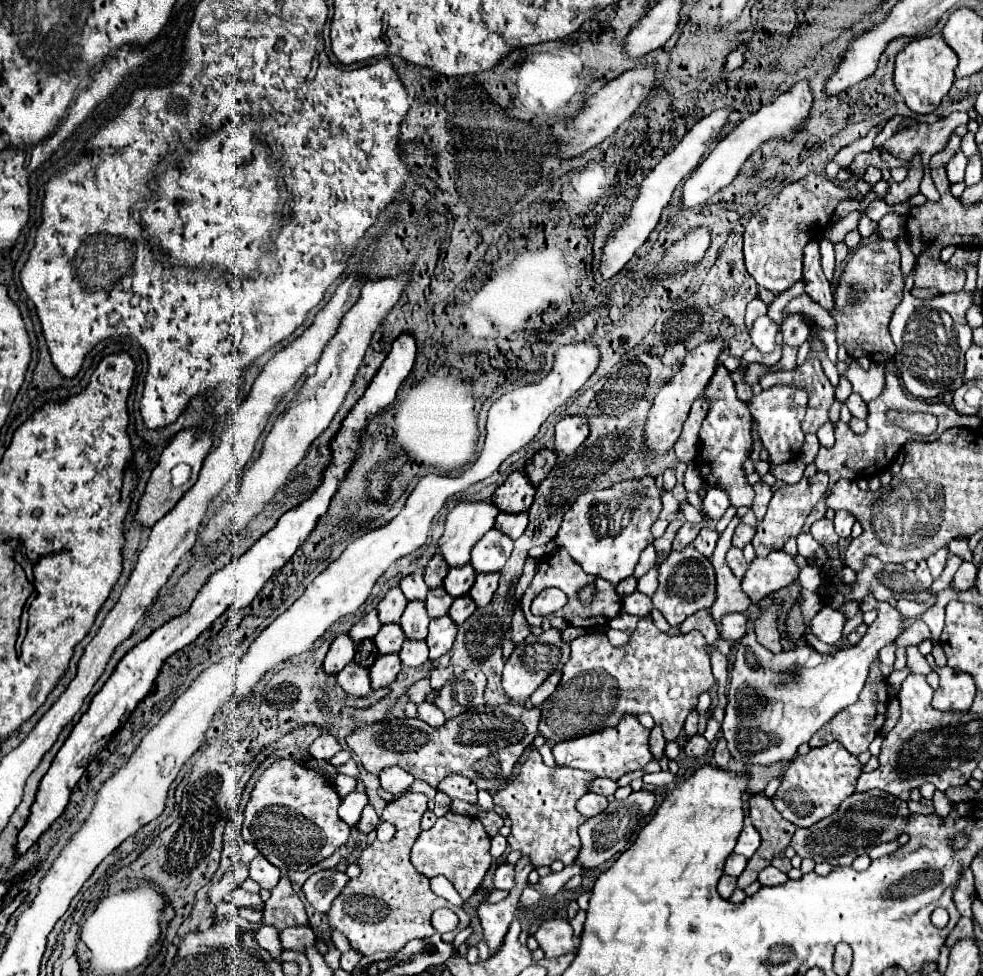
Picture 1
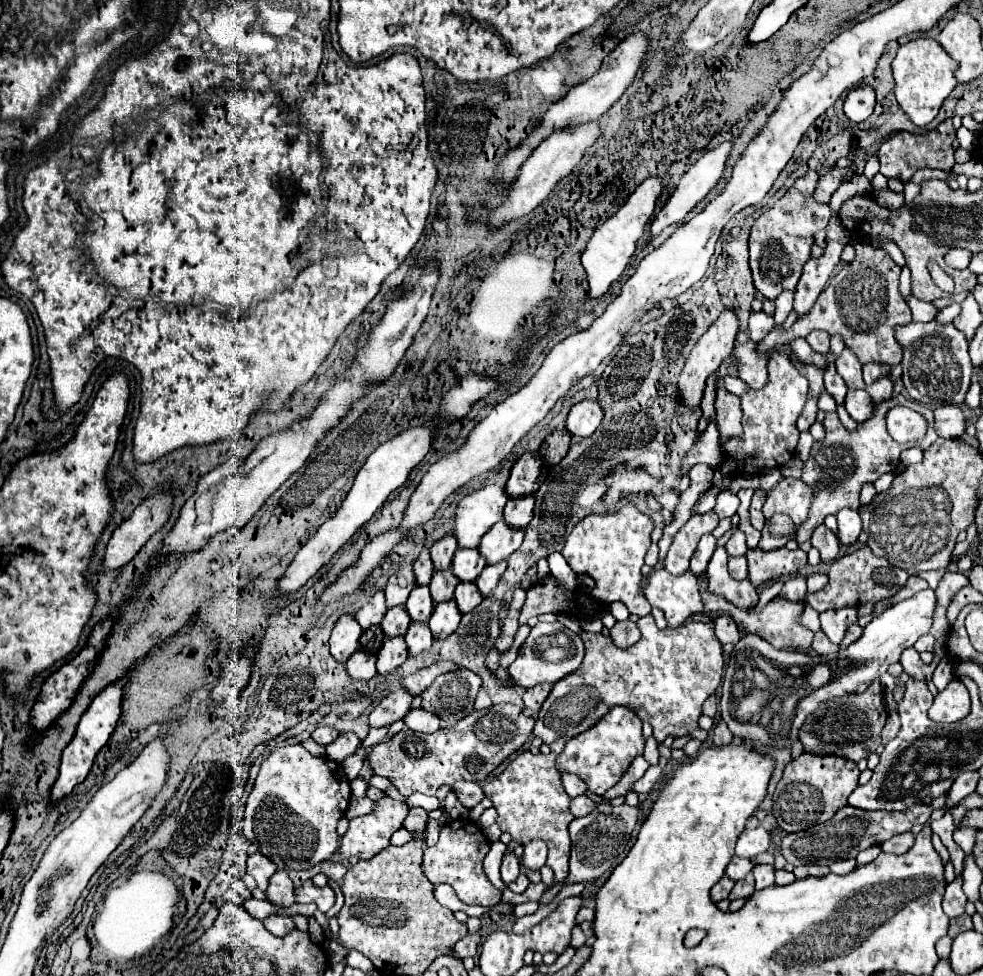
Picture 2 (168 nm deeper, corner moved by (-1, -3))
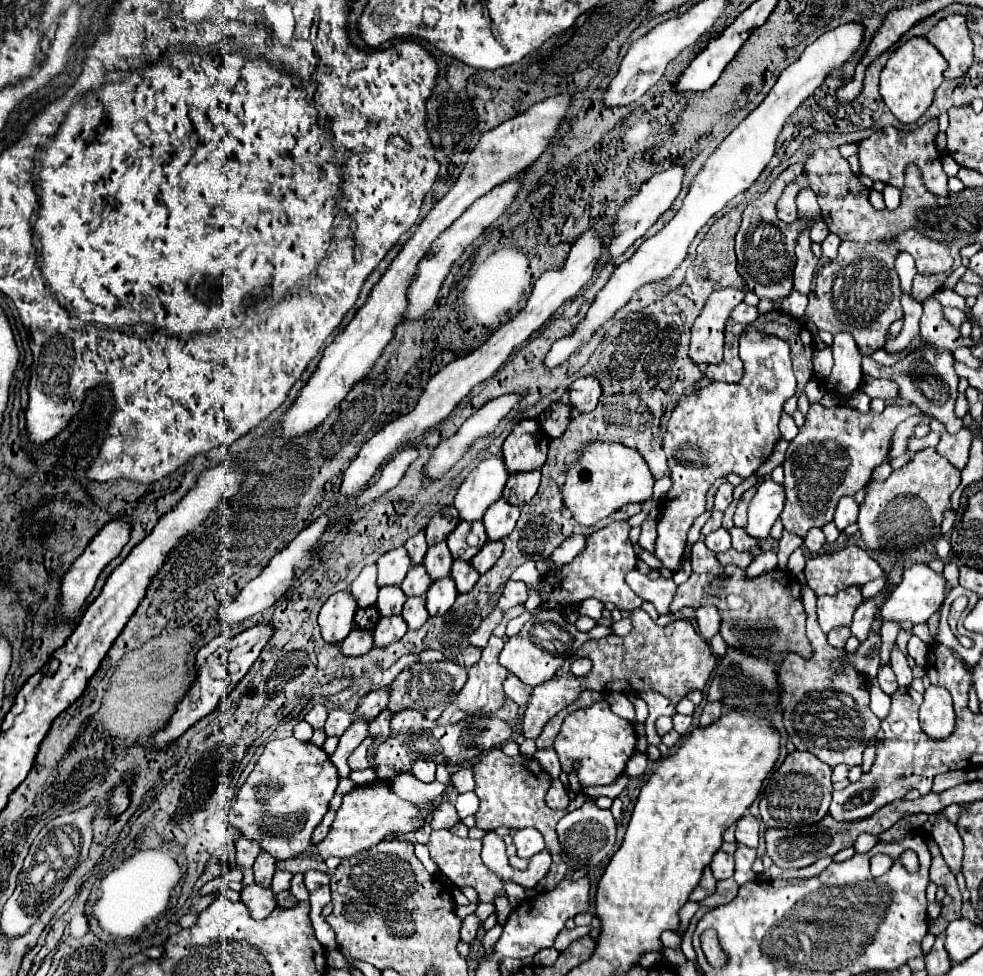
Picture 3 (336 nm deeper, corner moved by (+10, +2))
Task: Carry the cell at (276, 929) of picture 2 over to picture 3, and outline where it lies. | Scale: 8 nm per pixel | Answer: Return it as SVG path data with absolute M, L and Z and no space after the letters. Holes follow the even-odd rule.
M257 884L243 886L243 890L241 890L241 902L251 910L251 916L255 920L267 918L271 914L271 910L277 906L273 890L257 886Z

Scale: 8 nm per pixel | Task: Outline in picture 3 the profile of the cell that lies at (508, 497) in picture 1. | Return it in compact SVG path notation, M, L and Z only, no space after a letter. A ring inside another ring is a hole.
M537 418L521 420L503 444L503 458L511 474L537 470L545 464L549 436L543 434Z

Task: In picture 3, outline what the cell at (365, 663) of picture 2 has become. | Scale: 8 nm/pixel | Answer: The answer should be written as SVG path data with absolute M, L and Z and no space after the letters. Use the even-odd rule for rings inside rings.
M353 628L349 636L343 640L341 650L345 656L363 656L373 648L373 632Z

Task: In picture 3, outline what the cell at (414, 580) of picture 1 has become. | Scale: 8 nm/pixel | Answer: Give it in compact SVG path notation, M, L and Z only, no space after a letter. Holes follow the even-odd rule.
M417 532L415 536L411 536L407 542L405 542L405 548L409 552L409 558L413 564L419 564L423 562L425 558L425 552L427 552L427 540L425 540L425 532Z

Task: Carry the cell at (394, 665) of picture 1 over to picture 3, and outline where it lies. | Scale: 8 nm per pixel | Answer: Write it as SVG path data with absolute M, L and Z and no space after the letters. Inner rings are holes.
M393 616L393 618L381 618L379 624L375 626L375 646L387 646L395 640L399 640L409 628L405 626L405 622L401 620L401 616Z

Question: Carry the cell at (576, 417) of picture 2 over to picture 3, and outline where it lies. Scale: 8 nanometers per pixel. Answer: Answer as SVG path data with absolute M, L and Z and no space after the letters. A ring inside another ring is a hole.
M583 376L569 386L569 402L581 412L591 412L595 408L595 390L601 390L601 384L593 376Z

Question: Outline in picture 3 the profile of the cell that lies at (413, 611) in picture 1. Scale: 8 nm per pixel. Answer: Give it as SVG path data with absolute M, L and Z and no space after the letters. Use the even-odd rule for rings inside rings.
M417 564L417 566L411 566L411 570L407 572L401 588L407 596L425 596L425 592L429 590L431 586L431 578L425 570L423 564Z

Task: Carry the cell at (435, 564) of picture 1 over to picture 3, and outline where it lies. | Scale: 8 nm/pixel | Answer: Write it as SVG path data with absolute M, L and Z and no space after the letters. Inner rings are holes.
M445 506L445 508L441 508L441 512L437 512L437 514L429 520L429 524L427 524L427 528L425 528L429 546L445 540L445 538L455 530L457 524L459 524L457 508L455 508L455 506Z

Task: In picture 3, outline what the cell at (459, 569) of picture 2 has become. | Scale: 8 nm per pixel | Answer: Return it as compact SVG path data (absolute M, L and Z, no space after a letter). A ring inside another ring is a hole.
M483 520L459 522L457 528L447 538L453 558L463 558L467 562L483 548L485 542L487 542L487 534L485 534Z

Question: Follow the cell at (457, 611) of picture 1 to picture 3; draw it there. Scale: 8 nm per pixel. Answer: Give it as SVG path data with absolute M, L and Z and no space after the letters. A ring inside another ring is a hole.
M453 562L451 576L453 576L455 584L457 584L459 594L469 592L475 586L477 578L479 578L479 574L477 574L477 570L473 570L471 562Z

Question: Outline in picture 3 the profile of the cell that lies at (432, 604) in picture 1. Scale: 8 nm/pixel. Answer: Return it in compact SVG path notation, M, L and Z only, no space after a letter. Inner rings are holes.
M439 542L433 548L429 548L427 556L423 560L423 564L425 564L425 568L427 568L427 572L433 580L439 580L439 578L447 576L449 570L451 570L451 562L453 562L453 558L449 554L447 542Z

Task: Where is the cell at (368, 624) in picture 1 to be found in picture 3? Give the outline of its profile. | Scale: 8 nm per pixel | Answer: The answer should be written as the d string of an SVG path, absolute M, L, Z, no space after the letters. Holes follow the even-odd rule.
M371 564L365 566L361 574L355 578L355 582L351 584L351 594L357 598L359 608L367 608L377 602L377 592L377 564Z

